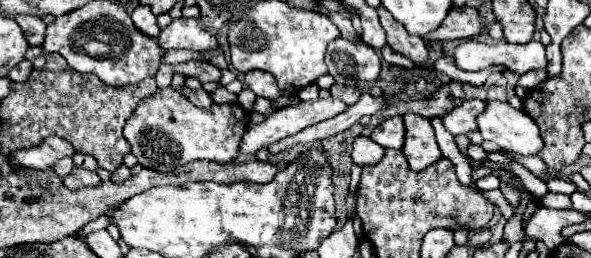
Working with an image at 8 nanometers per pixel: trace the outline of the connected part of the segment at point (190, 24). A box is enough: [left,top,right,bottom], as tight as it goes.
[158,19,218,53]

